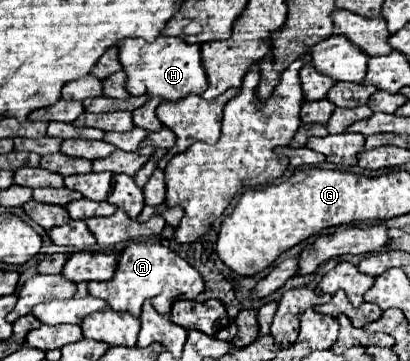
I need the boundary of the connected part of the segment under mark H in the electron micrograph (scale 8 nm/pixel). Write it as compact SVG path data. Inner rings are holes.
M161 35L153 43L147 43L145 39L123 39L117 47L119 61L127 75L125 89L129 95L151 95L165 101L179 101L189 95L201 95L207 89L199 45L189 45L179 37Z

